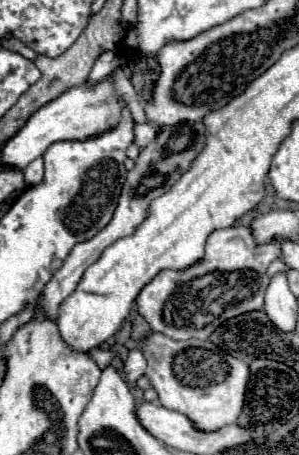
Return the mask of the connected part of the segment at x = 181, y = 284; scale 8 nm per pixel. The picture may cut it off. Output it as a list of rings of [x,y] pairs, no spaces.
[[[228,227],[228,229],[218,229],[212,231],[210,237],[206,239],[206,255],[194,263],[188,269],[182,271],[162,271],[154,281],[150,281],[138,295],[136,305],[138,313],[148,321],[152,331],[164,333],[166,337],[172,339],[208,339],[218,325],[224,321],[238,317],[242,313],[250,311],[262,311],[264,307],[264,293],[270,283],[270,277],[266,275],[268,265],[280,257],[280,241],[272,241],[268,245],[256,245],[250,227]]]

